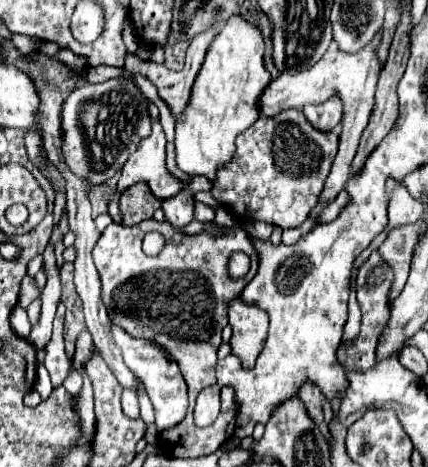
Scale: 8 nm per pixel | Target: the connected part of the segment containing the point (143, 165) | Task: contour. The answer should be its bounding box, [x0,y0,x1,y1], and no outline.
[109,123,211,225]

